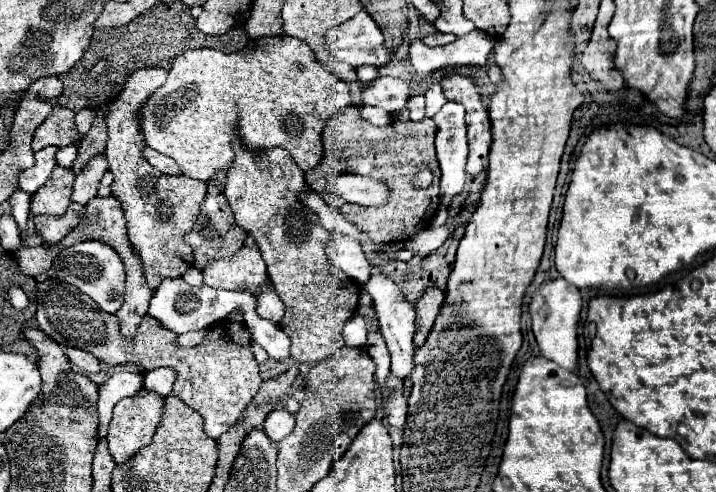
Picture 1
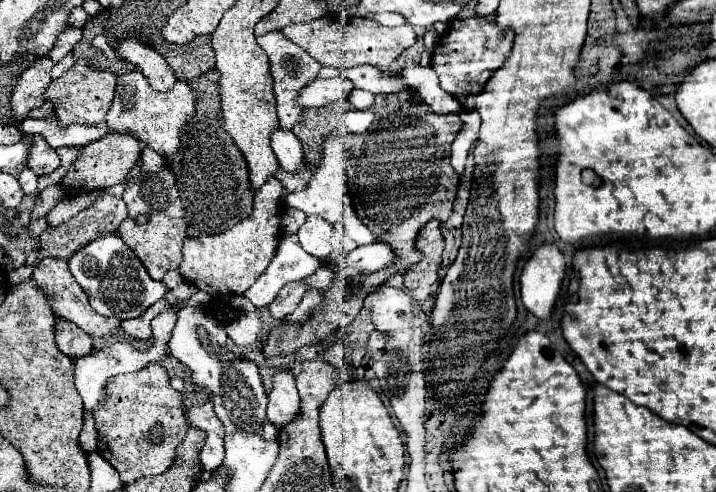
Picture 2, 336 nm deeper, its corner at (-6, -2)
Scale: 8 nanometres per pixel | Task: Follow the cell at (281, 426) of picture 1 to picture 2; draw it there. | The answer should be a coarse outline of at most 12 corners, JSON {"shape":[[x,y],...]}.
{"shape":[[289,370],[273,376],[267,418],[283,428],[299,414]]}

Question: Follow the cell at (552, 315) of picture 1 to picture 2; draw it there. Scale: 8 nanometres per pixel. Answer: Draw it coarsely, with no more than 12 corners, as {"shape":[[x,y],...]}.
{"shape":[[555,244],[533,252],[521,272],[521,300],[549,320],[565,278]]}

